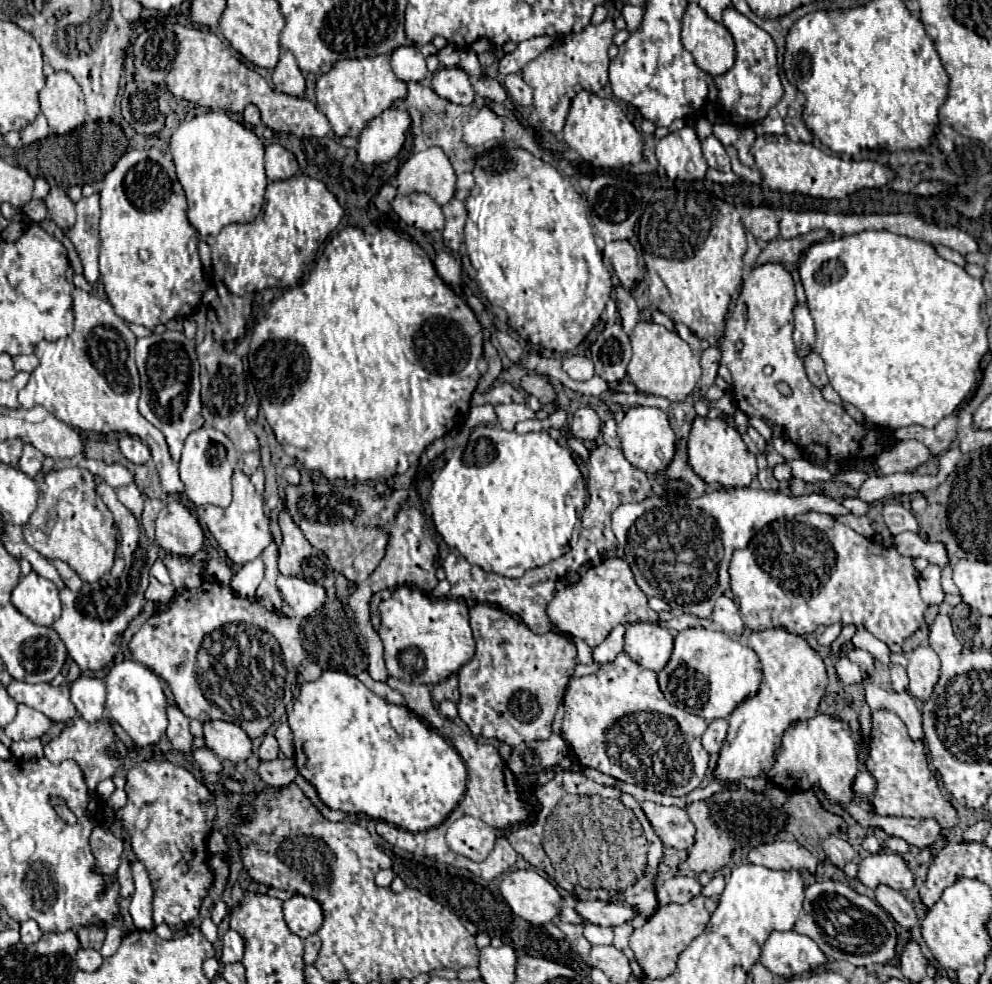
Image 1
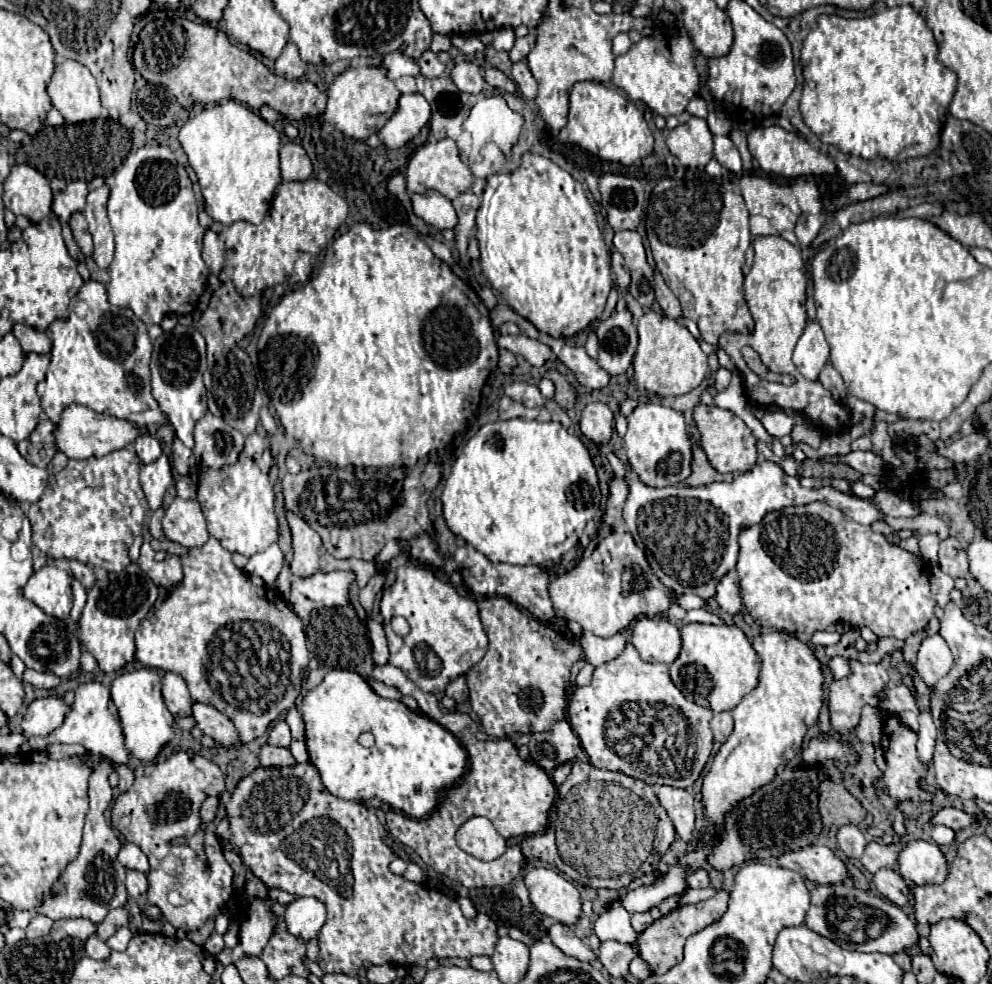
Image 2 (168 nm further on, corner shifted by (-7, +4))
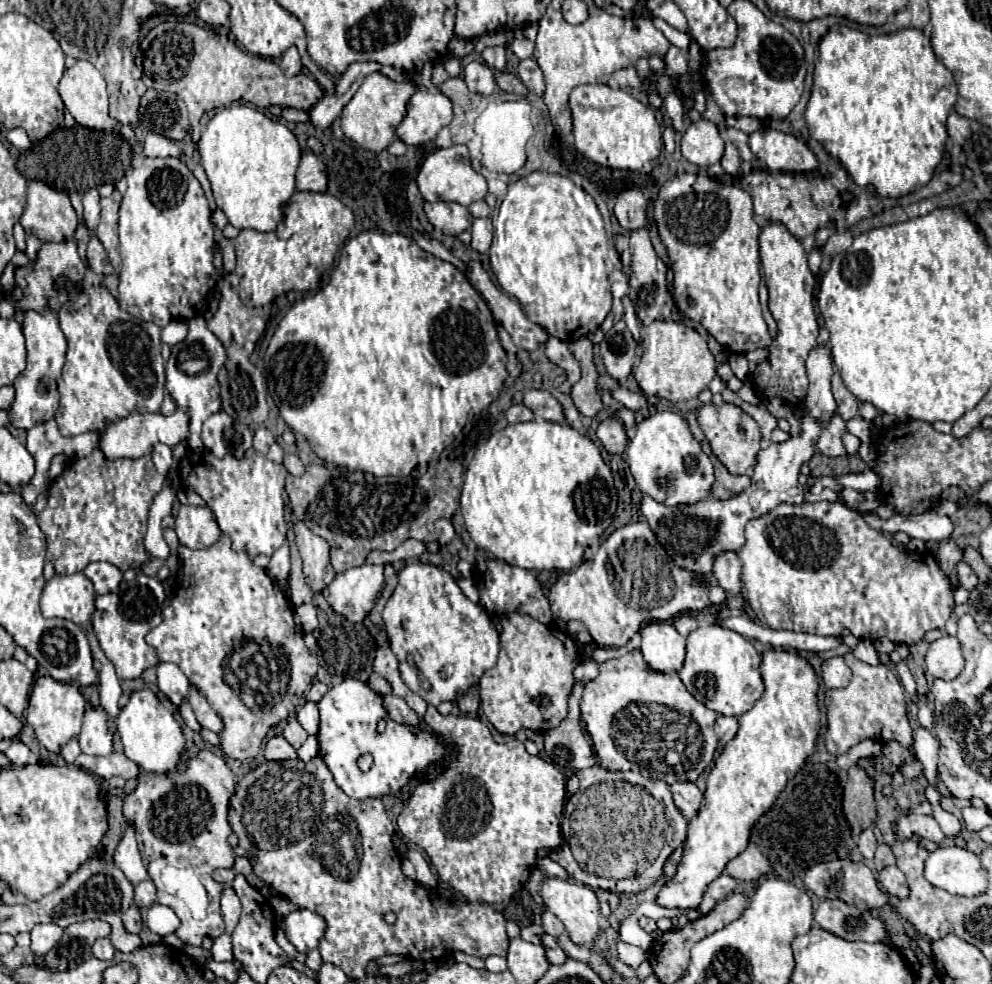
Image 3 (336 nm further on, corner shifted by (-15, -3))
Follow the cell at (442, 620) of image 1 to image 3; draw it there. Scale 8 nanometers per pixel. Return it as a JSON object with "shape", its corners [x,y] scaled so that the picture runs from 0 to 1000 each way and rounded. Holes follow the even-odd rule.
{"shape":[[[425,571],[409,573],[401,583],[401,596],[389,612],[385,628],[393,659],[401,667],[407,695],[435,717],[466,707],[502,671],[504,650],[492,622],[484,614],[474,612],[458,585],[448,577]],[[421,687],[431,689],[435,695],[433,703],[425,701]]]}

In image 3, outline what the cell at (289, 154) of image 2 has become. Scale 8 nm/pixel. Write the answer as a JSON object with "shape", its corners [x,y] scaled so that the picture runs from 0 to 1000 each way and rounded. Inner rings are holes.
{"shape":[[[315,154],[304,157],[304,163],[298,175],[298,193],[327,195],[329,187],[331,187],[331,179],[329,179],[327,167]]]}

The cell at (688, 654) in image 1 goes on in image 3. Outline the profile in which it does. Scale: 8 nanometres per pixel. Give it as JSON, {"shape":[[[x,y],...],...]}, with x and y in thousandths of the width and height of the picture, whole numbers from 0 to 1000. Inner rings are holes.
{"shape":[[[710,634],[694,644],[692,671],[685,681],[685,689],[694,703],[716,722],[728,728],[746,728],[756,722],[770,703],[766,673],[768,667],[756,650],[724,634]]]}

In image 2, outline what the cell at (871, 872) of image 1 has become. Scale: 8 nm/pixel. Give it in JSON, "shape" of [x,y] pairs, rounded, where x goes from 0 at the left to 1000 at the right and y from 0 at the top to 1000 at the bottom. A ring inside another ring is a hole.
{"shape":[[[933,855],[913,857],[903,871],[903,887],[923,899],[950,897],[954,883],[956,879],[948,861]]]}

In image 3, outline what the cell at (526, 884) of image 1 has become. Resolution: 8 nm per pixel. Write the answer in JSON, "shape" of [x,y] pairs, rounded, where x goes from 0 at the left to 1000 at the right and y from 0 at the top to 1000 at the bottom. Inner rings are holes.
{"shape":[[[552,892],[546,900],[546,913],[552,921],[552,925],[563,933],[567,935],[567,939],[571,941],[573,949],[575,949],[575,955],[579,959],[585,959],[585,961],[593,961],[597,963],[599,959],[599,953],[605,945],[605,921],[603,921],[603,913],[599,909],[597,902],[589,900],[589,898],[581,898],[577,894],[565,894],[565,892]]]}

